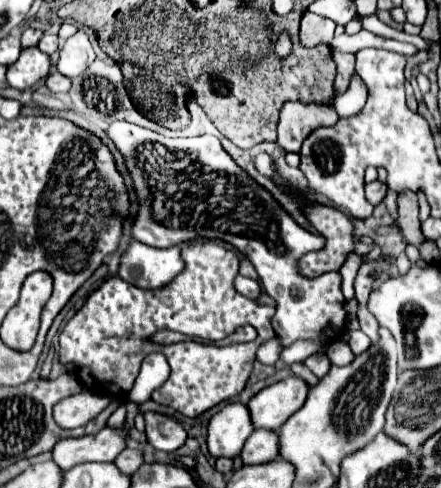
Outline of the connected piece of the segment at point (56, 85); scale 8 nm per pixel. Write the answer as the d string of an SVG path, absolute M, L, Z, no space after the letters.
M54 72L46 78L46 86L50 92L68 92L70 90L70 78L60 74L60 72Z

